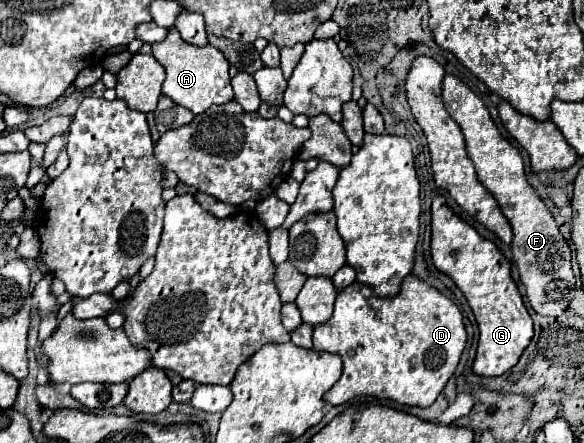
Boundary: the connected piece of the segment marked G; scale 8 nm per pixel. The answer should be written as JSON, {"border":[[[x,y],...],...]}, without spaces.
{"border":[[[442,196],[432,202],[432,240],[430,254],[434,266],[448,274],[456,286],[464,292],[478,328],[480,340],[472,372],[476,376],[500,376],[508,372],[526,346],[532,340],[532,318],[522,302],[516,282],[510,276],[510,262],[502,256],[494,242],[482,238],[470,224],[460,220],[448,206]]]}

